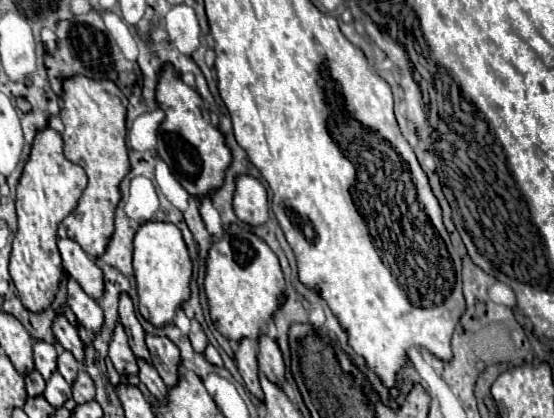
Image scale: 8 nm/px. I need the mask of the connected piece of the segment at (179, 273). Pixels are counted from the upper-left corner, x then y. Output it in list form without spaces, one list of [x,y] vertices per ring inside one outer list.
[[[165,221],[143,223],[133,239],[133,269],[137,279],[139,313],[153,325],[173,321],[175,307],[189,297],[189,277],[193,271],[181,231],[173,223]]]

